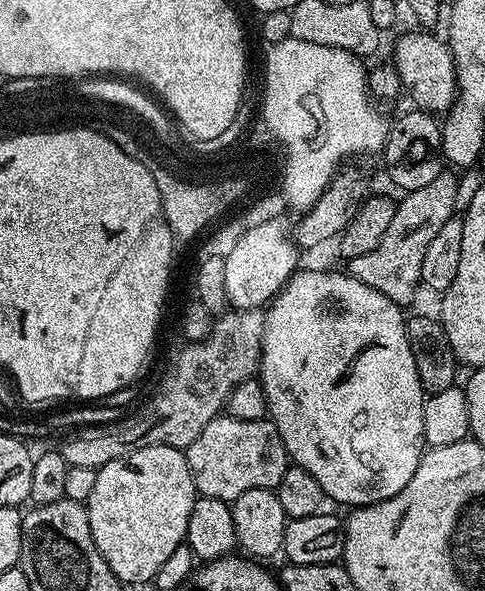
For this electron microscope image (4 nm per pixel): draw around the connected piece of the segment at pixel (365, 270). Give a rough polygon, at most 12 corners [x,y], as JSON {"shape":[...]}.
{"shape":[[458,179],[397,200],[388,233],[349,274],[393,303],[420,291],[424,251],[456,215]]}

